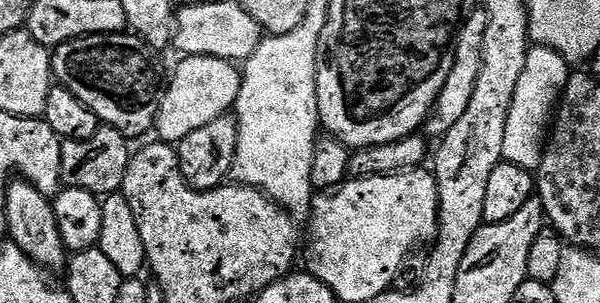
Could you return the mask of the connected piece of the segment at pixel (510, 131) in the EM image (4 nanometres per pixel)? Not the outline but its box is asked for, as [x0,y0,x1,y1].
[502,46,569,173]

